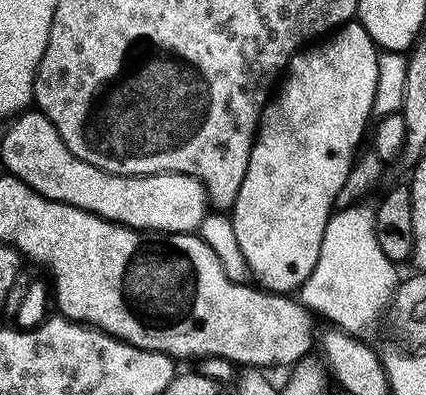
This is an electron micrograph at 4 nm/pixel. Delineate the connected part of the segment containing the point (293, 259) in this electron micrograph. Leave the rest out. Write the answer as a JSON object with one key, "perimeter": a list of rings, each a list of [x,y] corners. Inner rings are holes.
{"perimeter":[[[347,23],[341,26],[334,36],[323,40],[321,43],[314,43],[309,47],[303,48],[295,53],[294,57],[290,60],[284,74],[284,80],[281,82],[276,96],[262,111],[262,120],[258,122],[258,136],[254,138],[254,146],[248,159],[248,171],[244,175],[244,183],[240,183],[240,191],[236,195],[232,206],[232,220],[234,222],[234,230],[236,231],[236,243],[240,243],[240,251],[246,260],[249,276],[251,278],[255,277],[253,280],[263,290],[272,293],[293,294],[306,282],[308,275],[312,275],[312,267],[316,267],[316,259],[320,259],[320,243],[324,239],[324,227],[328,223],[331,213],[335,212],[336,209],[334,200],[340,191],[340,187],[344,187],[344,183],[348,179],[350,167],[354,164],[356,154],[359,152],[358,144],[362,141],[362,132],[365,129],[367,132],[368,122],[371,120],[374,112],[376,67],[378,66],[378,54],[380,52],[378,46],[370,38],[368,31],[364,31],[364,27],[357,23]]]}

